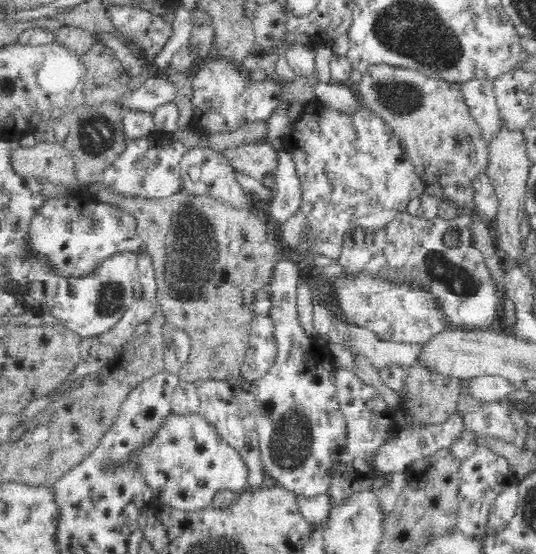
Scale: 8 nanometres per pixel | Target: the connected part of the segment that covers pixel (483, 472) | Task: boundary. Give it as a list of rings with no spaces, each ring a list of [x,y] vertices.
[[[477,446],[468,461],[459,466],[457,529],[467,536],[483,538],[488,533],[487,521],[494,501],[517,483],[516,472],[510,469],[510,461],[504,455],[486,446]]]

